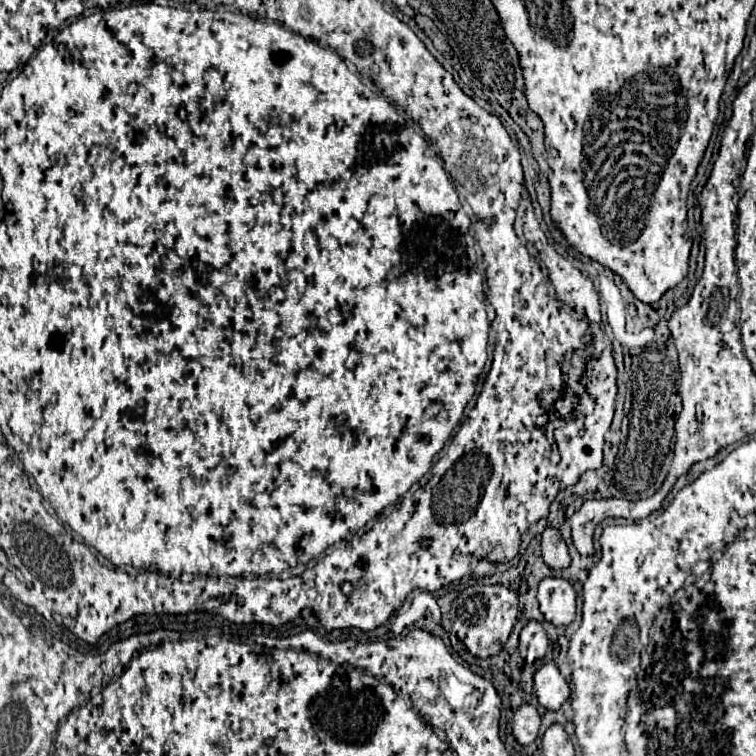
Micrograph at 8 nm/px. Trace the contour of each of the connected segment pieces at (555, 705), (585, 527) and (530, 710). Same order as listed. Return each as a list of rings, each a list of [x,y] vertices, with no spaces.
[[[550,661],[544,663],[534,675],[534,693],[538,703],[550,711],[560,709],[560,705],[570,697],[570,685],[560,673],[560,669]]]
[[[592,499],[584,501],[582,507],[570,517],[572,541],[580,555],[592,555],[592,533],[606,517],[630,517],[630,501],[626,499]]]
[[[524,703],[518,707],[512,719],[512,733],[520,745],[530,745],[538,737],[540,729],[540,715],[536,707]]]

